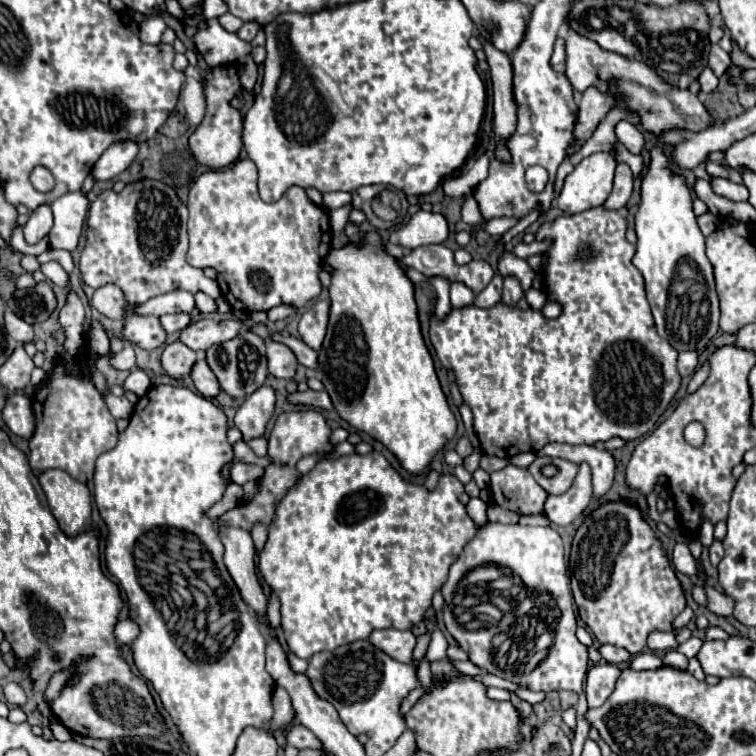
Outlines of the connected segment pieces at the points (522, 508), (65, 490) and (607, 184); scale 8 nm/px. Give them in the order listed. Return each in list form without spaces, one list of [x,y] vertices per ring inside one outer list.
[[[509,464],[503,470],[493,472],[489,490],[493,502],[505,510],[521,516],[545,514],[545,502],[549,494],[525,468]]]
[[[59,468],[39,474],[39,484],[47,494],[49,508],[67,536],[75,536],[87,528],[91,518],[89,488]]]
[[[595,152],[583,158],[573,172],[565,178],[559,208],[567,214],[579,214],[589,208],[601,206],[613,188],[615,158],[609,152]]]

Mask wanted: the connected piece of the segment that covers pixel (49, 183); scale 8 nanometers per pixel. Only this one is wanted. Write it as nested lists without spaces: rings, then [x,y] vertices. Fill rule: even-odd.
[[[39,166],[39,168],[35,168],[35,170],[31,172],[31,184],[33,184],[39,192],[49,192],[49,190],[53,188],[55,180],[53,180],[51,172],[47,172],[47,168]]]

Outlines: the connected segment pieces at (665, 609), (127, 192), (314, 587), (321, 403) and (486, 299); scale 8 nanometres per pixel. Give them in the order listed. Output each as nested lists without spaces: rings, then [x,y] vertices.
[[[625,500],[603,502],[583,520],[583,524],[577,528],[575,538],[573,538],[571,556],[569,556],[569,572],[571,572],[571,588],[573,588],[575,604],[587,628],[595,634],[595,638],[601,644],[621,646],[633,656],[645,650],[647,638],[651,632],[673,630],[671,626],[673,620],[685,608],[683,586],[671,566],[671,560],[661,540],[655,536],[653,528],[643,518],[639,506]]]
[[[139,180],[127,184],[119,194],[117,192],[101,192],[95,202],[89,206],[87,214],[87,244],[81,254],[81,276],[83,282],[91,288],[99,288],[105,284],[117,284],[129,302],[145,302],[153,296],[167,294],[173,290],[187,290],[191,294],[205,290],[209,296],[219,298],[219,286],[215,280],[203,276],[203,270],[191,268],[185,262],[187,254],[187,206],[181,204],[175,190],[161,180]]]
[[[379,452],[365,454],[365,456],[351,454],[351,456],[339,456],[337,460],[317,462],[317,466],[311,472],[307,472],[297,482],[297,486],[293,486],[287,492],[287,496],[277,504],[277,514],[275,514],[271,526],[269,526],[267,544],[265,544],[263,552],[259,554],[259,572],[265,580],[265,584],[271,590],[275,590],[275,594],[281,600],[281,624],[283,624],[283,634],[285,634],[289,650],[293,654],[297,654],[299,658],[311,658],[315,652],[321,652],[321,650],[335,650],[337,646],[351,644],[355,640],[367,640],[369,634],[377,628],[393,626],[397,630],[411,630],[415,624],[419,624],[425,618],[425,612],[431,608],[433,594],[447,580],[449,566],[461,556],[463,548],[477,534],[477,528],[475,528],[473,520],[469,518],[465,506],[459,500],[461,494],[463,494],[463,484],[453,474],[447,474],[447,472],[441,474],[437,488],[429,492],[421,484],[413,484],[409,480],[403,480],[401,474]]]
[[[307,390],[307,392],[295,392],[287,396],[289,402],[295,404],[305,404],[305,406],[313,406],[313,408],[325,408],[325,410],[333,410],[333,402],[329,398],[329,394],[323,392],[315,392],[315,390]]]
[[[493,276],[493,280],[489,282],[489,286],[485,290],[481,290],[475,296],[475,306],[479,308],[491,308],[501,300],[501,288],[503,288],[503,278],[501,276]]]

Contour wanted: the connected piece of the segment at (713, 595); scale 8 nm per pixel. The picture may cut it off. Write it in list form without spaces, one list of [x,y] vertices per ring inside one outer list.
[[[705,586],[705,590],[707,590],[707,598],[709,598],[707,600],[707,608],[711,612],[715,612],[717,616],[733,616],[735,604],[733,604],[731,596],[727,596],[725,592],[717,592],[711,586]]]

